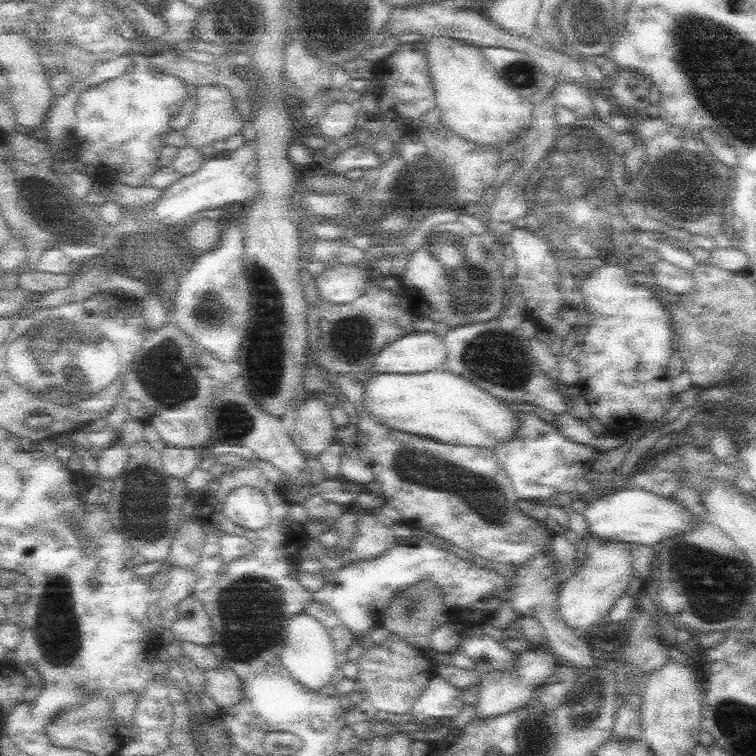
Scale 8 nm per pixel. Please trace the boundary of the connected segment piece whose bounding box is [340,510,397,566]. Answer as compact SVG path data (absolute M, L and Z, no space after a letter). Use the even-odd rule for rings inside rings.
M358 511L357 533L352 541L352 550L340 554L343 566L358 560L370 560L382 556L396 542L396 534L392 527L386 526L371 511Z

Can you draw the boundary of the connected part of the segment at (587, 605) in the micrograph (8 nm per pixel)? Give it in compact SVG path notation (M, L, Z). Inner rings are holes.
M591 534L587 539L585 559L578 563L576 573L561 585L558 592L558 610L564 622L583 634L593 632L604 622L616 601L627 594L633 576L636 574L630 543L608 542Z

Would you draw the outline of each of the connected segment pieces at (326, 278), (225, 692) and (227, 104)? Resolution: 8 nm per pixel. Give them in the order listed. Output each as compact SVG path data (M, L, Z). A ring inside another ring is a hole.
M333 263L314 277L314 282L323 303L347 305L364 293L366 283L374 277L378 277L374 266L361 268L356 264Z
M226 663L214 669L205 670L205 692L219 706L220 714L242 700L242 682L239 676Z
M206 85L198 87L196 94L196 110L192 113L191 122L184 128L186 146L194 146L200 150L202 146L214 145L217 141L226 141L230 136L239 134L244 128L244 120L238 112L238 106L226 86Z

